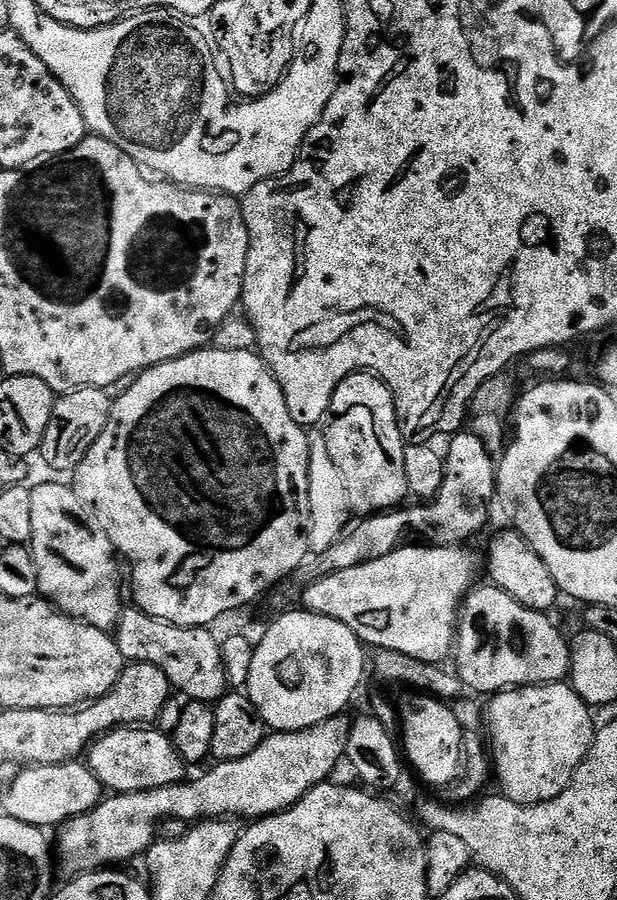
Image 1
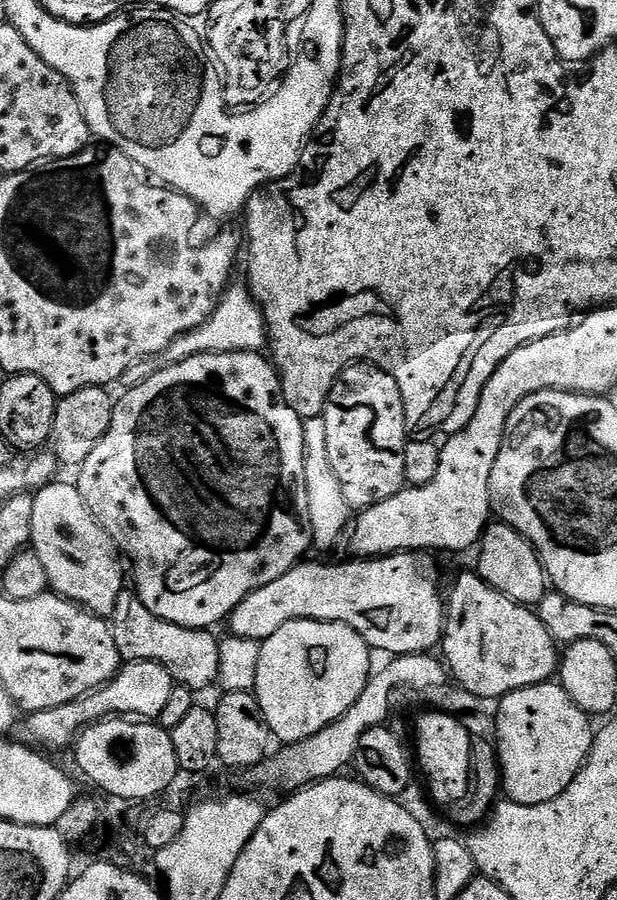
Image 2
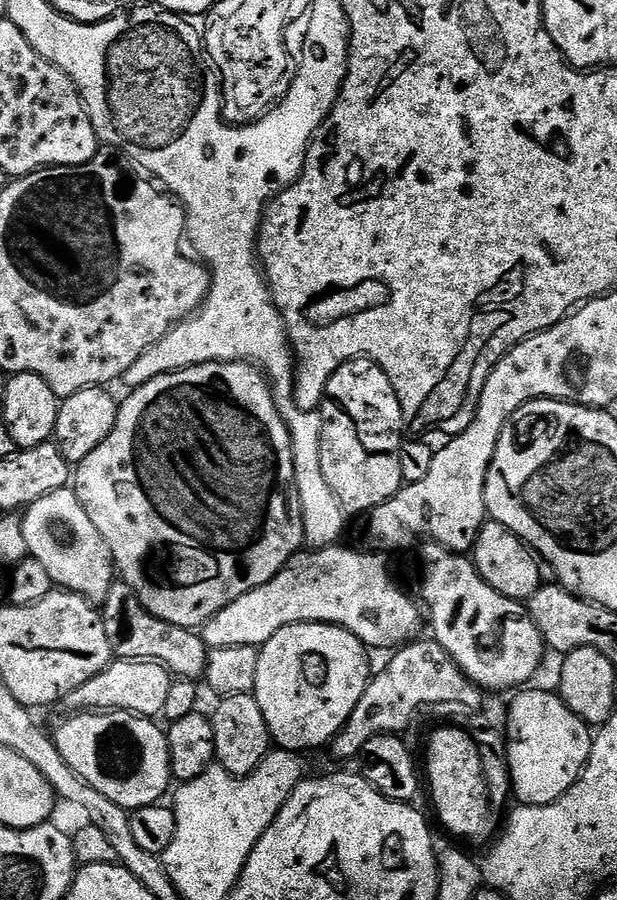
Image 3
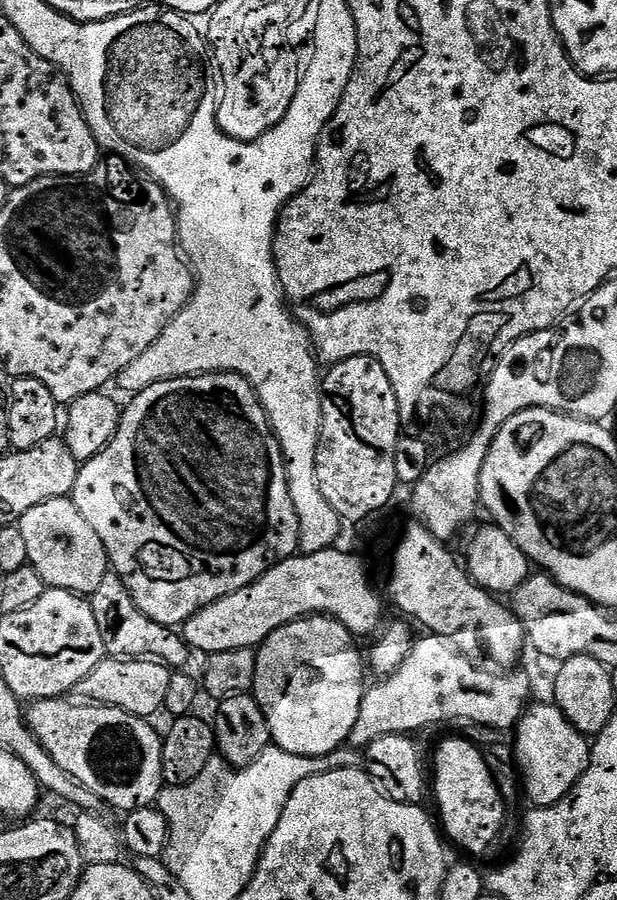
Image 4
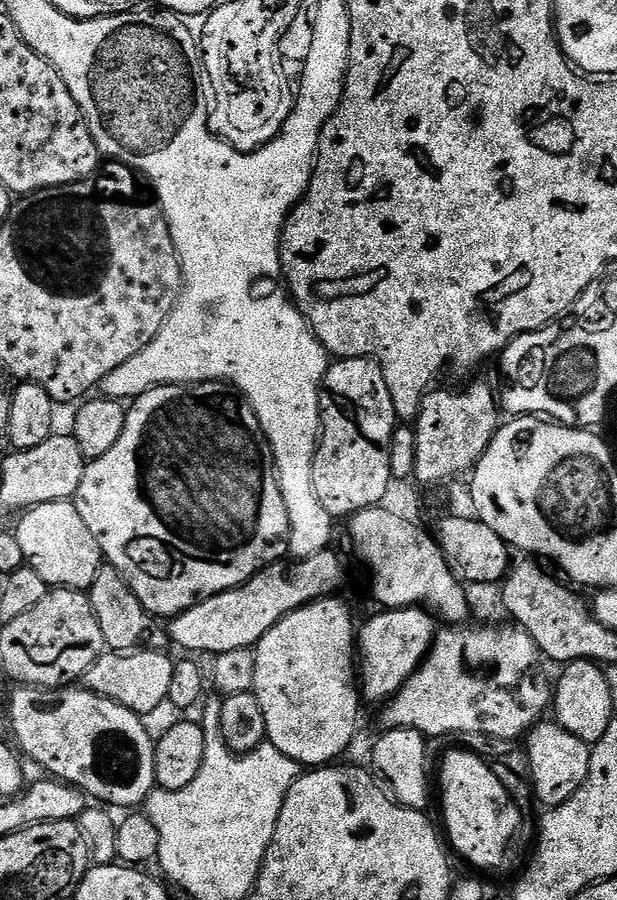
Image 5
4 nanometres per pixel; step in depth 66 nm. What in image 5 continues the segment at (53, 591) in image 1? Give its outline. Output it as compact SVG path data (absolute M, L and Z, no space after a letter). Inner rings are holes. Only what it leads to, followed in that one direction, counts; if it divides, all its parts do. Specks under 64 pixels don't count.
M66 500L46 502L27 509L19 520L14 535L18 546L22 546L27 567L38 570L38 575L53 589L87 590L92 587L102 567L102 553L98 538L94 538L86 522L82 522L82 514L78 514L75 503Z

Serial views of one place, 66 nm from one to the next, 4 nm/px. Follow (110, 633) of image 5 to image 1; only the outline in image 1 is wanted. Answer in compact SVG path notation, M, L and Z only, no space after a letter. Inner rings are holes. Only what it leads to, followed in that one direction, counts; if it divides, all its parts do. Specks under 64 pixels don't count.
M135 606L125 607L120 613L120 620L114 629L114 639L118 650L122 650L125 661L133 664L153 664L166 674L169 685L181 697L192 702L212 704L229 691L230 685L226 678L226 670L222 660L221 641L216 640L212 630L208 628L179 628L176 624L168 624L164 620L154 618Z

